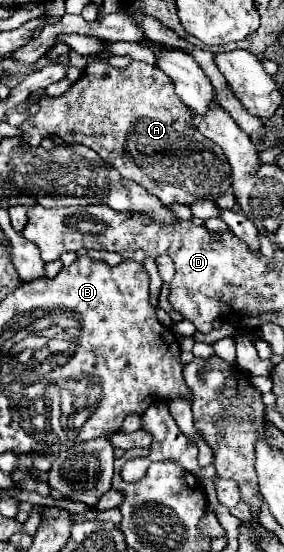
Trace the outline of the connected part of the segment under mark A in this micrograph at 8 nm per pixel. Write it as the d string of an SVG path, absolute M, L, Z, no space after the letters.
M105 62L87 64L81 78L71 84L63 96L43 96L39 100L39 112L29 116L19 126L19 132L21 138L31 146L39 146L47 136L57 136L65 144L93 146L93 150L101 154L107 164L117 168L125 180L133 180L145 186L145 190L161 198L163 204L191 206L203 200L217 200L231 188L231 168L225 154L221 148L217 148L217 144L193 128L191 112L185 108L185 104L181 104L181 100L177 100L169 76L165 76L165 72L153 64L131 62L125 68L113 68Z

